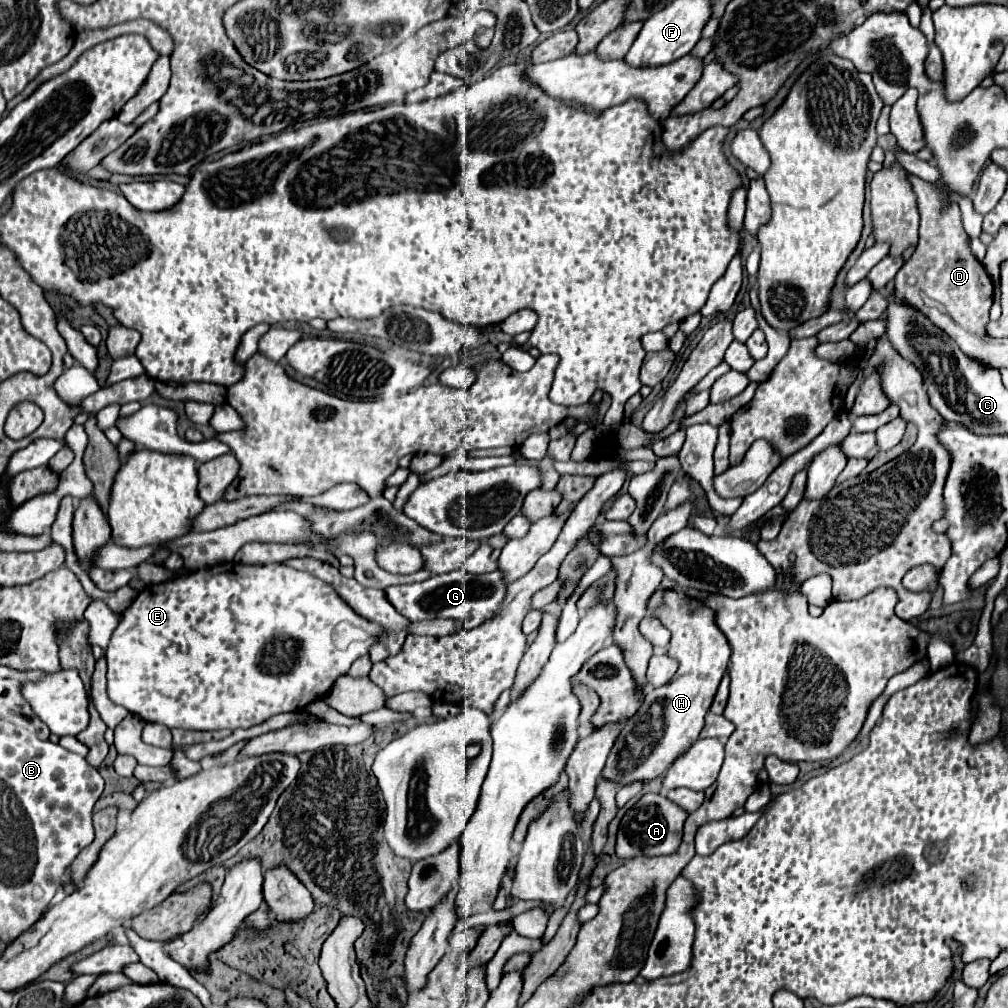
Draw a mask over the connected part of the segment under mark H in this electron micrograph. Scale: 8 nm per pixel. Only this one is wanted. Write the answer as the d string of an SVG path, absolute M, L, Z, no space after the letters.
M659 589L649 601L649 611L671 631L669 655L679 661L679 669L667 685L651 689L645 695L641 709L617 735L601 777L617 783L619 787L635 781L649 783L663 775L683 753L687 753L705 725L705 713L713 703L731 655L727 639L719 633L719 629L715 629L711 609L703 609L699 601L679 591Z

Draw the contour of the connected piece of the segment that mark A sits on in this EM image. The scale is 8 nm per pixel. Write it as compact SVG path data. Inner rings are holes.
M643 795L635 807L631 807L619 827L617 833L617 855L621 859L633 859L639 855L669 855L673 853L683 837L683 823L687 819L687 811L669 801L663 795Z

